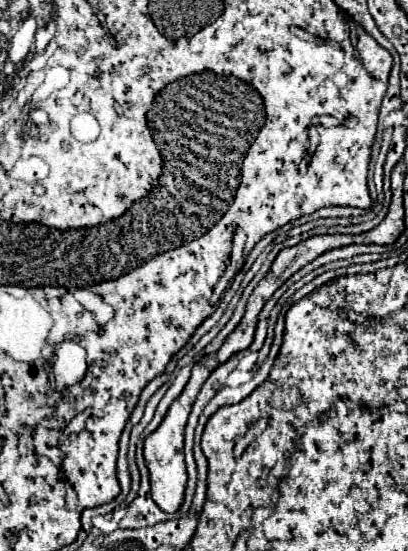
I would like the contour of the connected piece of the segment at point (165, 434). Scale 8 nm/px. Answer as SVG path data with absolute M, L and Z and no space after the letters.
M199 361L192 368L192 373L193 375L191 375L189 383L185 385L183 393L171 403L161 425L145 439L145 463L149 467L149 477L151 477L151 495L153 495L153 501L159 505L159 509L163 509L165 513L175 513L183 503L183 491L185 491L185 483L187 483L183 431L187 425L187 417L191 413L193 401L197 399L197 393L201 389L203 381L207 380L211 371Z

